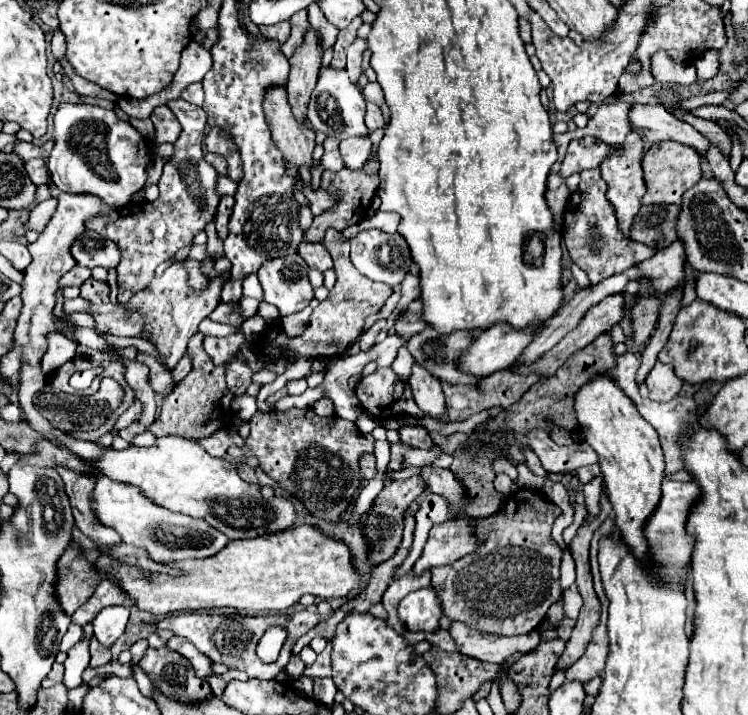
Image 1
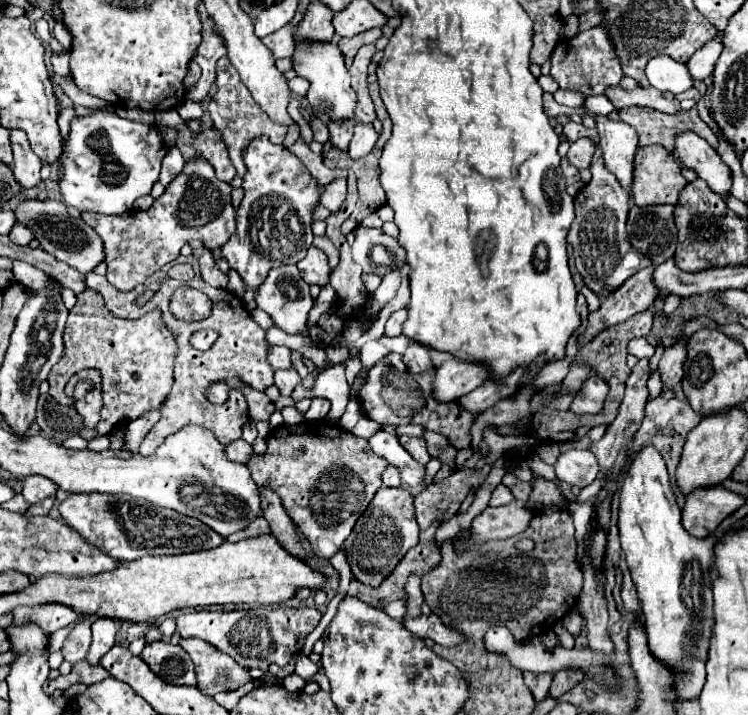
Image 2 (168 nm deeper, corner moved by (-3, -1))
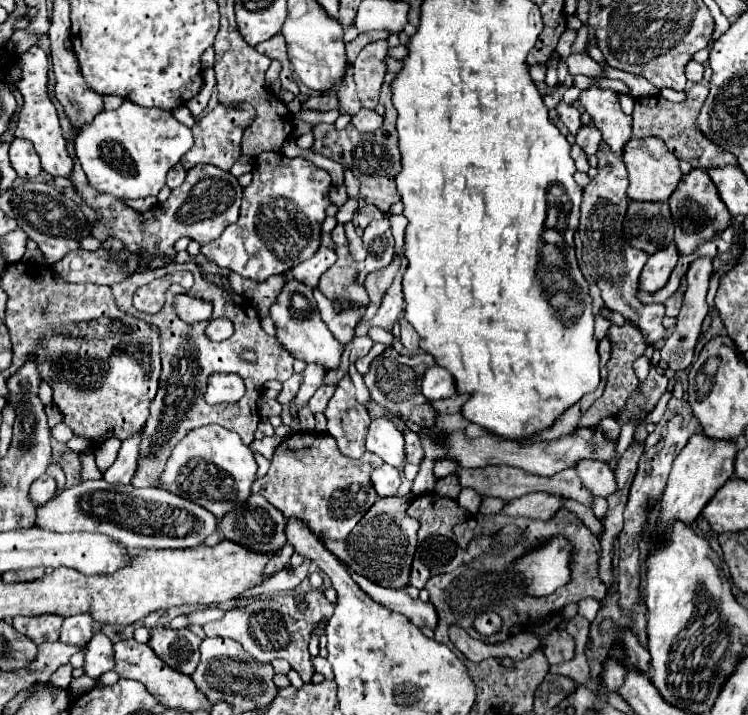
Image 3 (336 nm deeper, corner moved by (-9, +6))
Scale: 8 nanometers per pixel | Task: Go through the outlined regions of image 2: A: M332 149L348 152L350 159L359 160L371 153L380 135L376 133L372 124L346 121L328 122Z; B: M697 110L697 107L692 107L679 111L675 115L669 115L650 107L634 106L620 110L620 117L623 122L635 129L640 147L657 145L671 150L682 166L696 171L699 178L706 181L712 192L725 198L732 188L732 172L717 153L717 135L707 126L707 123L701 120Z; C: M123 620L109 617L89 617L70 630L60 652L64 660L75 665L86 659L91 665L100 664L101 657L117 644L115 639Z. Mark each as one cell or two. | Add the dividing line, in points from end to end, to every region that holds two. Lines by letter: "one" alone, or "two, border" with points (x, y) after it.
A: two, border (356, 122), (353, 125), (352, 137), (347, 145), (348, 151)
B: two, border (715, 148), (696, 132), (680, 130), (674, 136), (674, 151)
C: two, border (93, 617), (90, 625), (91, 641), (86, 658)

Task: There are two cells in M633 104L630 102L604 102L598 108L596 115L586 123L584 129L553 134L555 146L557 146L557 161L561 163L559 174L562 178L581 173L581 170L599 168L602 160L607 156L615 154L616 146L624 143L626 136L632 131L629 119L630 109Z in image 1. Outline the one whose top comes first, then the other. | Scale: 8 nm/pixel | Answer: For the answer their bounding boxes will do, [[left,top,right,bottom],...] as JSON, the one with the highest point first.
[[553,102,633,161],[559,136,616,178]]

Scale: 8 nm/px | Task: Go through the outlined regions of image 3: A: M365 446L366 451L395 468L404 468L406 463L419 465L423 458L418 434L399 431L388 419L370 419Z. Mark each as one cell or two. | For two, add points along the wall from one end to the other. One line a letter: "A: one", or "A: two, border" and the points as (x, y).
A: two, border (402, 431), (403, 456), (406, 462)

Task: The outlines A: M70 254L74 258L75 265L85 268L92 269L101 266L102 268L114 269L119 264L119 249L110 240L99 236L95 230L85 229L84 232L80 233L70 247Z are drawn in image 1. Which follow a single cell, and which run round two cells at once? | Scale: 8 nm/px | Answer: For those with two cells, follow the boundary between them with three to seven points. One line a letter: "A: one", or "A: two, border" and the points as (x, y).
A: one

